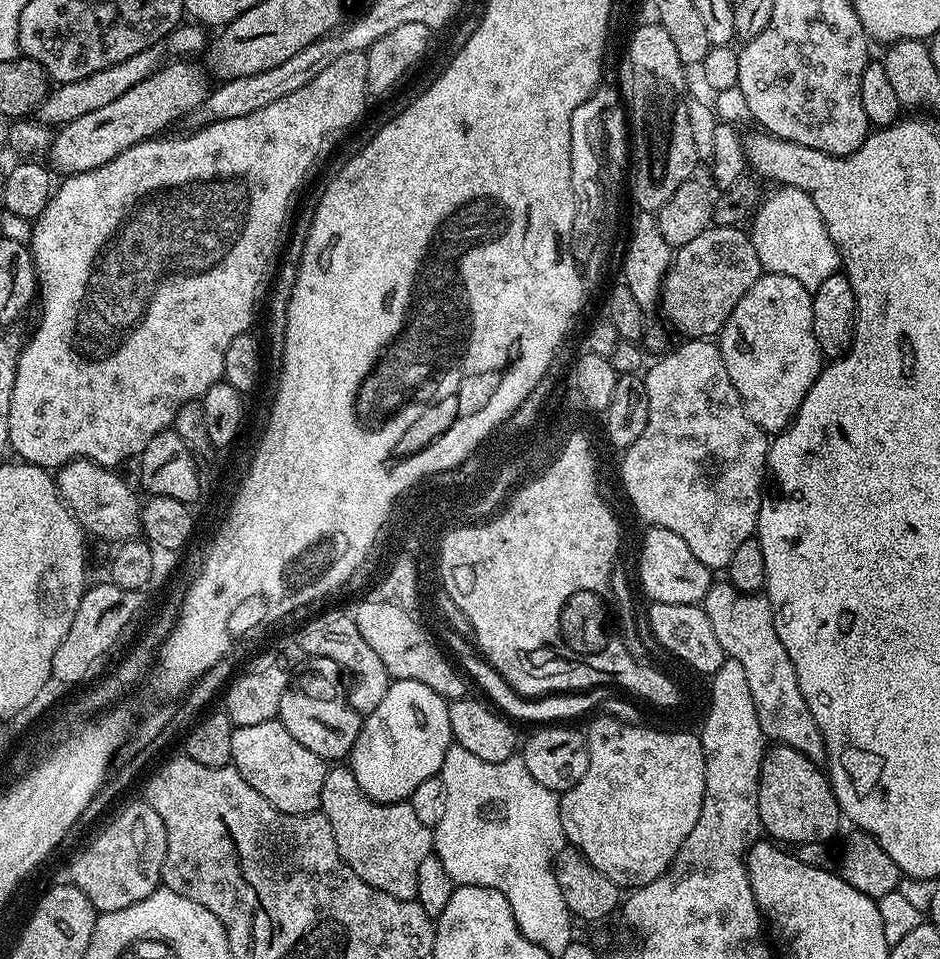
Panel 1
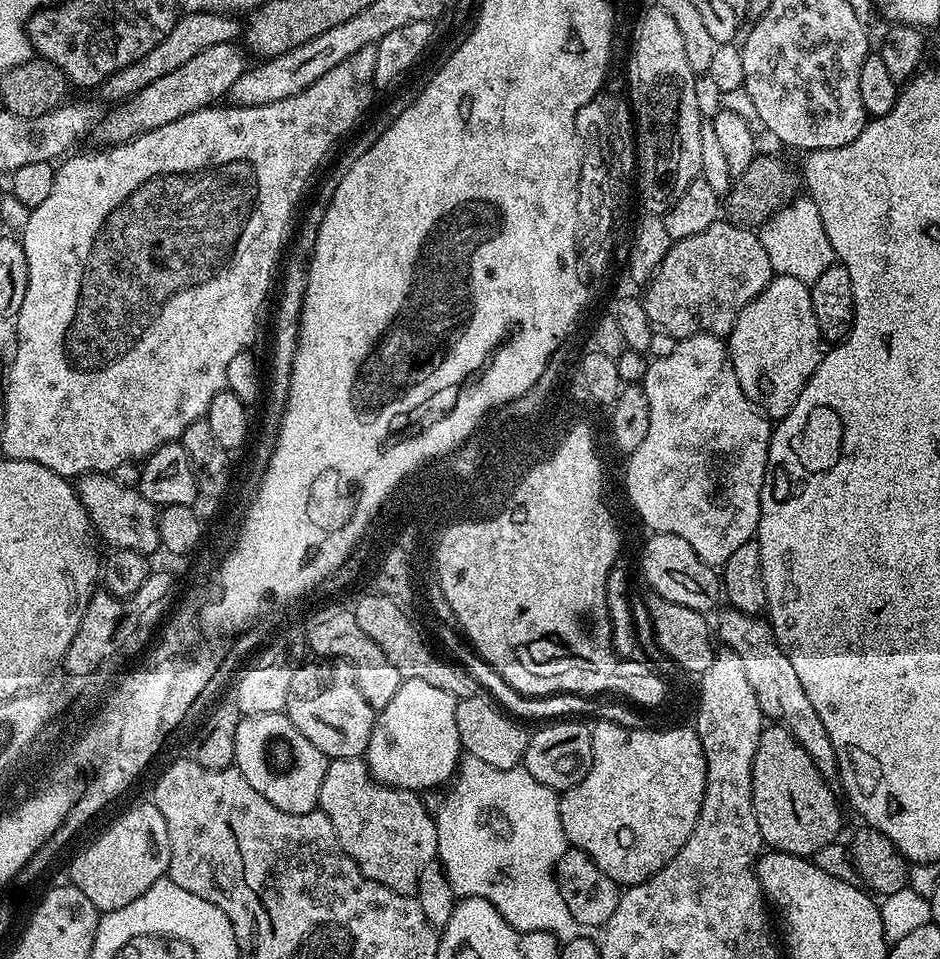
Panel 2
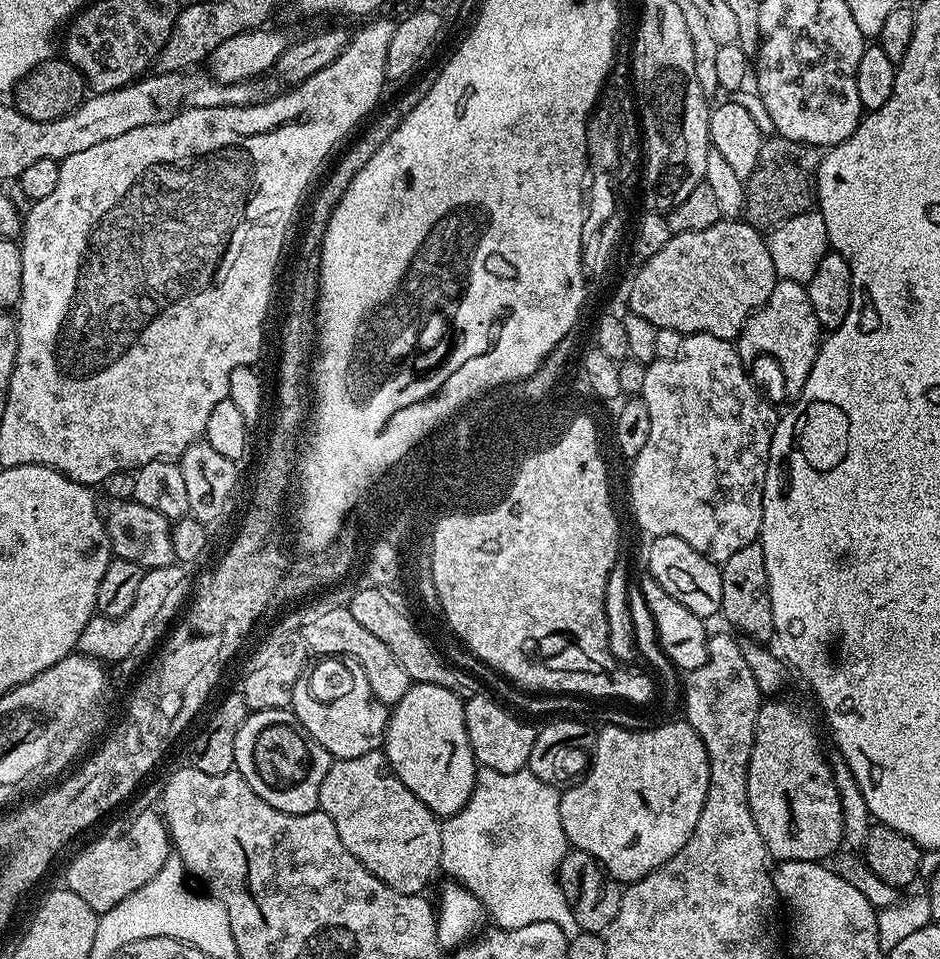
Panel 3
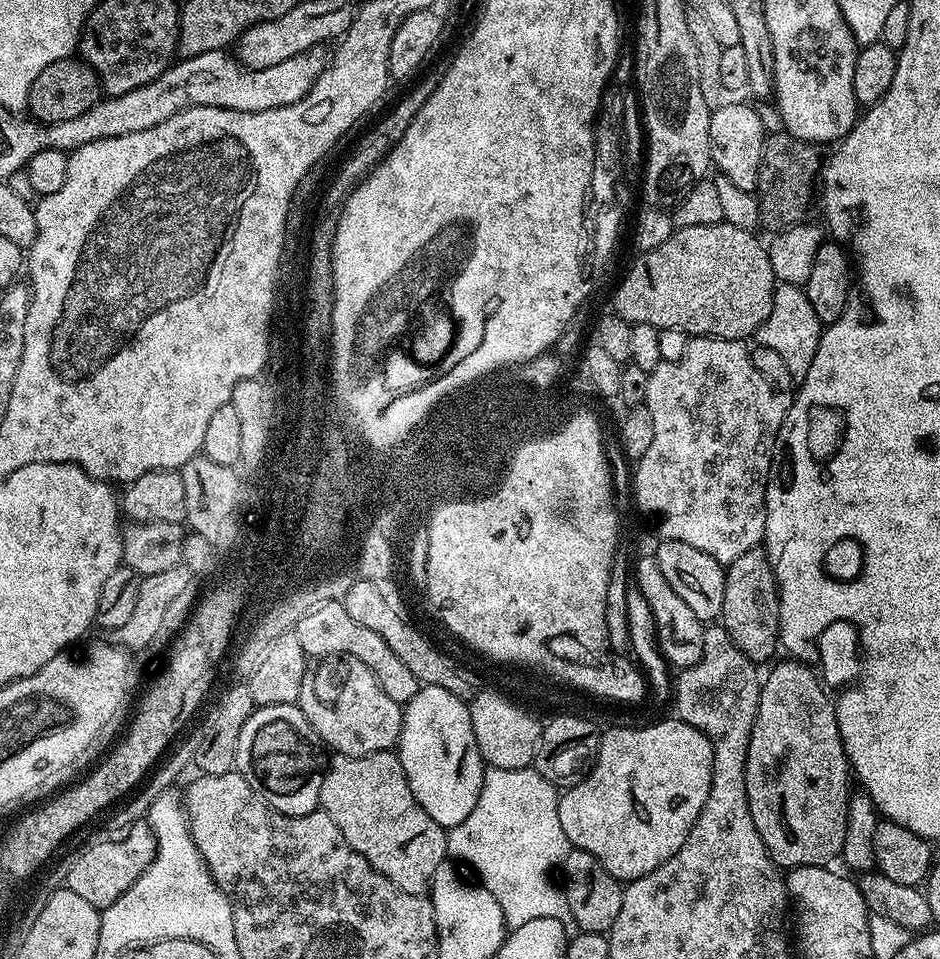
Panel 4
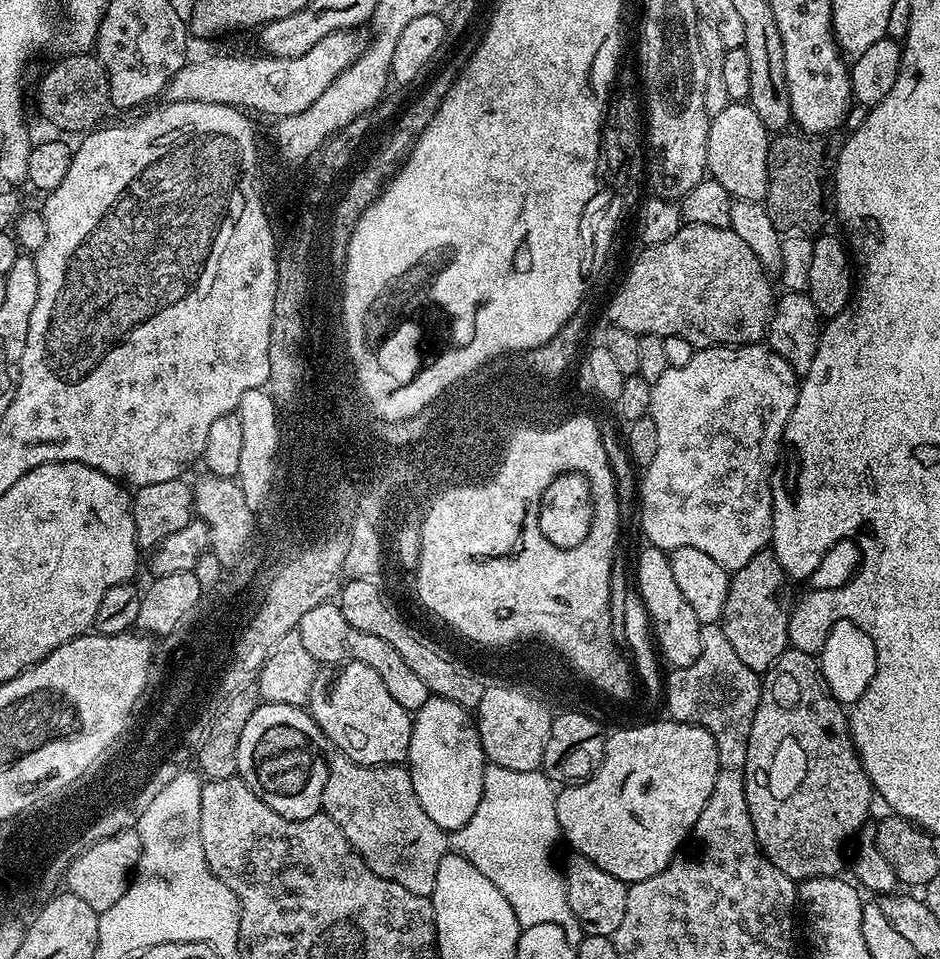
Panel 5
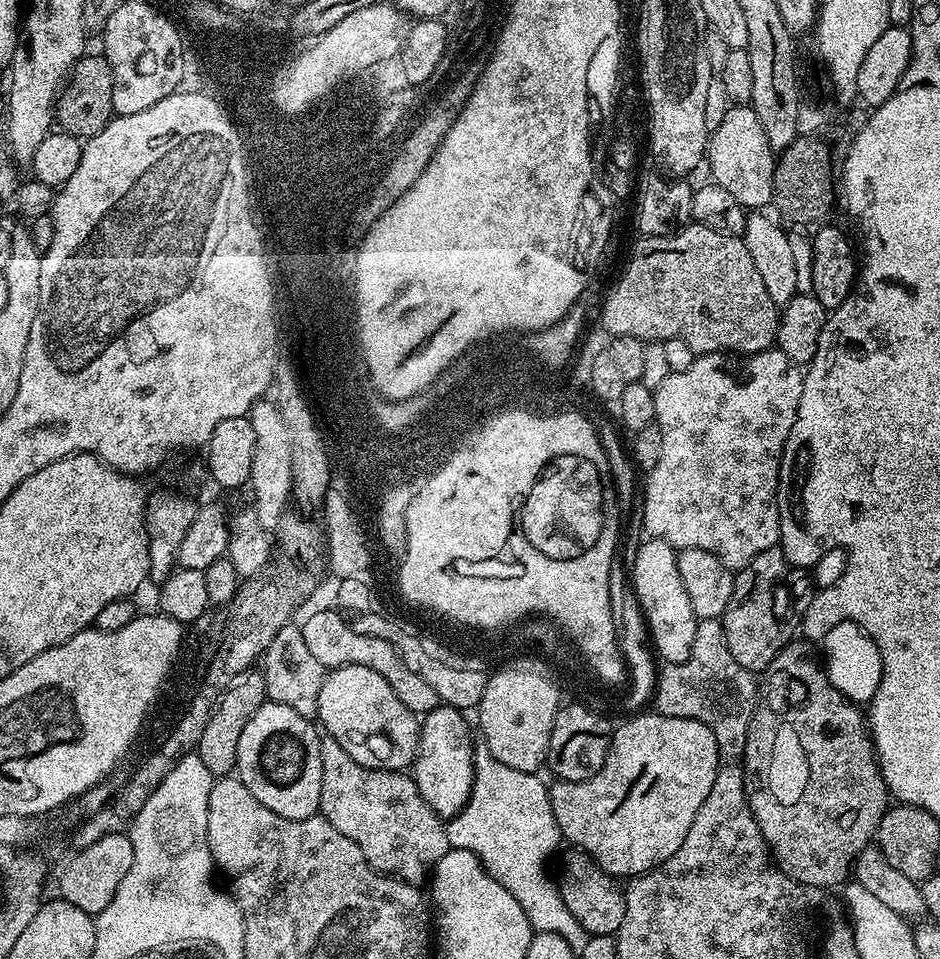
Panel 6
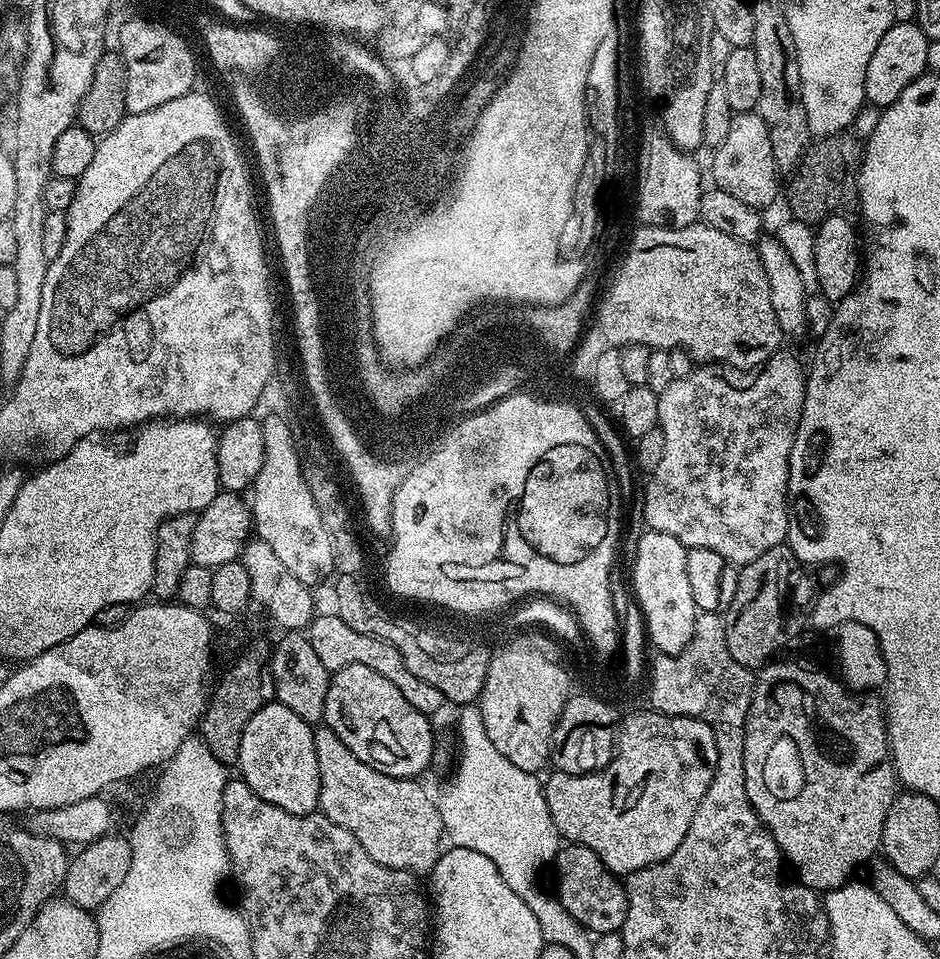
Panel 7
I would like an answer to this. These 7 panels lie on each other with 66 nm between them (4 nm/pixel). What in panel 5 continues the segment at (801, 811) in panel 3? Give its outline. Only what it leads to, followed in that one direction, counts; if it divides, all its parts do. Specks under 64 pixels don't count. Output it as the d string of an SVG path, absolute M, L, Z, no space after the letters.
M790 646L772 663L767 672L763 673L758 710L754 714L754 726L750 726L750 742L746 746L744 785L746 786L746 806L750 810L750 822L754 822L754 834L758 846L764 857L770 862L774 862L774 866L778 866L778 870L782 870L782 874L786 874L791 880L797 882L819 876L841 875L842 869L840 867L843 864L845 867L846 864L844 843L848 839L851 841L860 829L869 823L868 811L872 808L872 800L874 801L874 789L852 741L852 732L848 728L848 712L845 705L832 696L831 690L823 678L819 659L813 653L803 652Z

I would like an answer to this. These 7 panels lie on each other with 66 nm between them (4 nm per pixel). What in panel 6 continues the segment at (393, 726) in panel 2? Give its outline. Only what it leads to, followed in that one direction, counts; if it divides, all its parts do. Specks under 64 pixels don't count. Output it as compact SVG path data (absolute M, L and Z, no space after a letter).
M441 706L423 717L420 726L420 748L416 751L414 779L424 801L441 818L459 814L474 786L476 748L464 716L459 708Z

